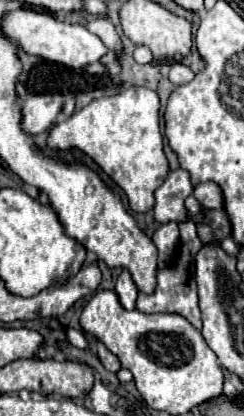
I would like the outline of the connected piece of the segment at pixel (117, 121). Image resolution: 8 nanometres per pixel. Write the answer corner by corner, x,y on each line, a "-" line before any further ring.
133,87
115,97
103,97
83,107
63,123
57,123
47,137
49,149
79,149
89,155
125,193
133,211
149,211
155,205
155,189
165,181
169,165
163,153
159,131
159,97
145,87

